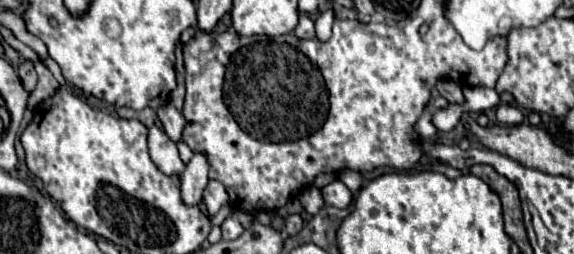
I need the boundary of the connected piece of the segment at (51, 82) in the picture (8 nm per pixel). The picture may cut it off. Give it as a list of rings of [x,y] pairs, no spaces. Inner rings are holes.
[[[35,63],[35,71],[39,75],[39,83],[37,83],[35,91],[29,97],[29,109],[35,109],[45,97],[51,97],[59,89],[59,83],[55,81],[51,71],[43,63]]]

